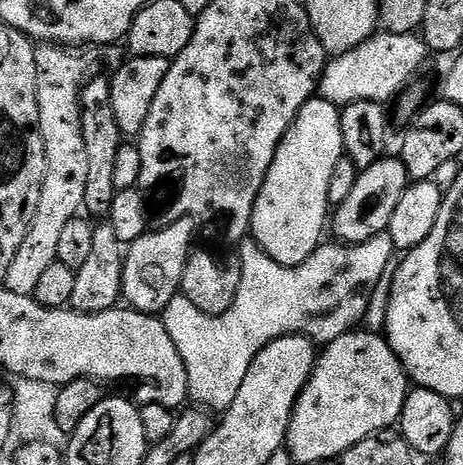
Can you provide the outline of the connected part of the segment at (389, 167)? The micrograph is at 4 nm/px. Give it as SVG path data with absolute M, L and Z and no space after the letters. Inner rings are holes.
M384 156L376 160L368 169L359 173L358 179L352 187L352 192L345 197L344 202L336 207L332 214L332 230L339 243L353 244L367 242L372 236L387 233L390 221L396 213L396 204L400 204L400 196L404 196L406 187L412 179L410 173L404 168L401 157Z

